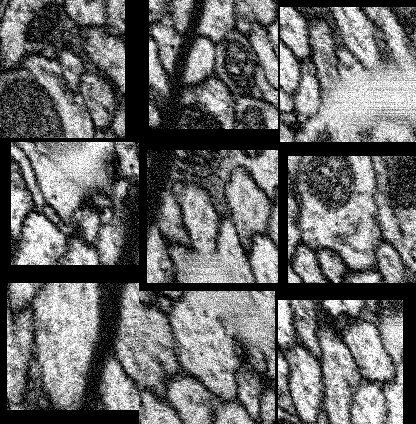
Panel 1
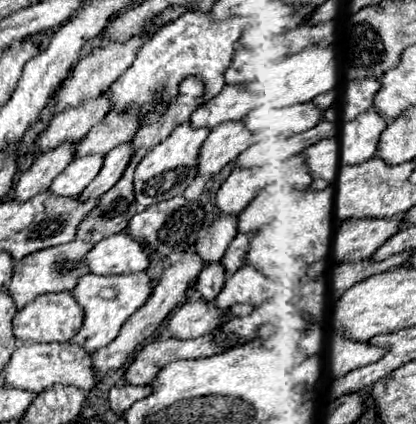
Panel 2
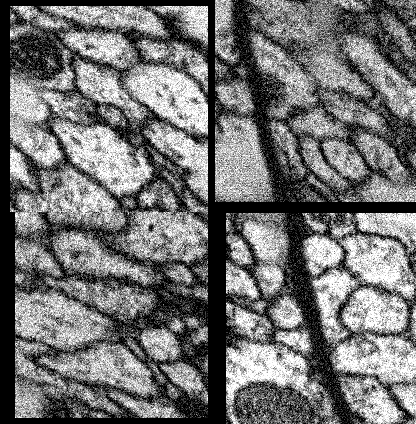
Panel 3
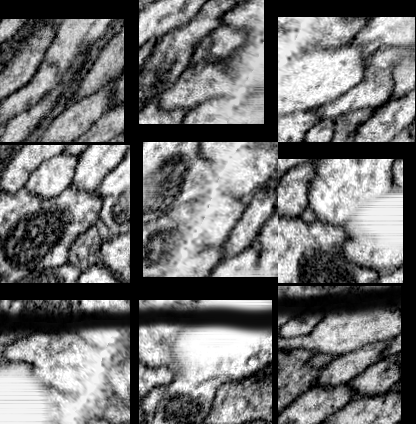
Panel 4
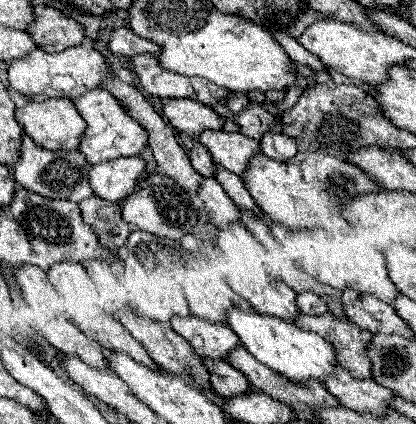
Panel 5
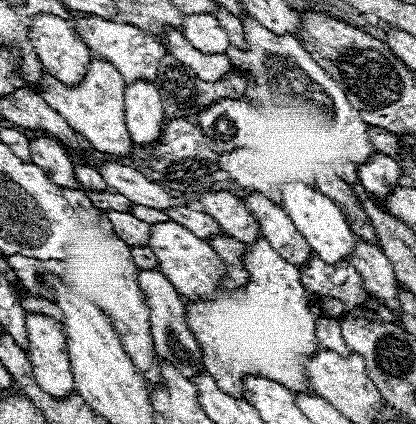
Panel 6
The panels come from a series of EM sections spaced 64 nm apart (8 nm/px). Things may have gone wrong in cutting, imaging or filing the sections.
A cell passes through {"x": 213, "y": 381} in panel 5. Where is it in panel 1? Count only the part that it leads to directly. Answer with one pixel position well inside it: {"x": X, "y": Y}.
{"x": 332, "y": 267}

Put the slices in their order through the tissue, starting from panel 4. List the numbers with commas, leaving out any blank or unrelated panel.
4, 5, 2, 3, 1, 6

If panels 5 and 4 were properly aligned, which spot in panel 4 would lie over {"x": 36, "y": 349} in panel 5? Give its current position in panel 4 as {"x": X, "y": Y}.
{"x": 20, "y": 128}

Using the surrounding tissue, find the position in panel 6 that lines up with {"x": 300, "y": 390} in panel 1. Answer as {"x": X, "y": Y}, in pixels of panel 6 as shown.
{"x": 384, "y": 295}

